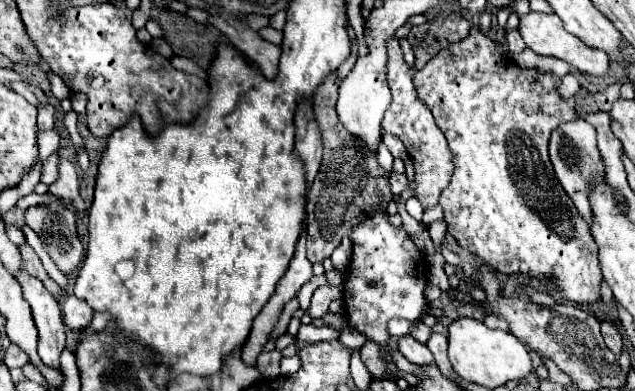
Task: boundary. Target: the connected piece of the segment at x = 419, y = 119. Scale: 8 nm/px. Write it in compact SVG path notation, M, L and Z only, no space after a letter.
M390 37L390 41L386 41L386 51L388 51L388 87L392 91L392 105L384 115L382 127L384 127L384 131L398 135L402 139L402 143L406 145L406 151L416 165L416 197L422 201L422 205L426 209L426 207L432 207L438 203L442 189L450 183L450 177L454 171L452 153L444 139L444 133L434 123L430 109L416 95L416 89L412 83L414 67L408 67L404 63L402 49L398 45L398 37Z

